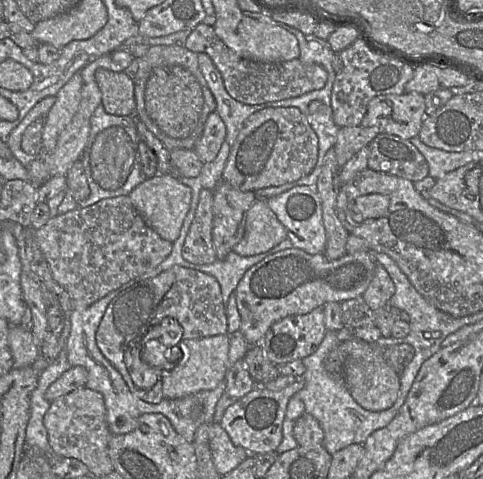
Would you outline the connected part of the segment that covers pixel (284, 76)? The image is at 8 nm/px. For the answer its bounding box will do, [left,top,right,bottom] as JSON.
[184,22,327,105]

